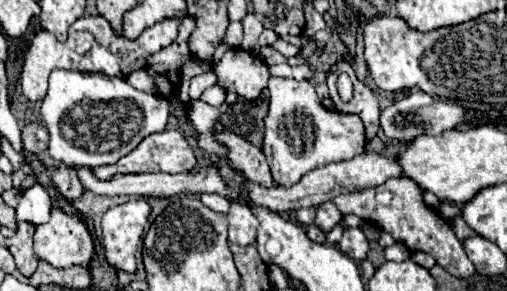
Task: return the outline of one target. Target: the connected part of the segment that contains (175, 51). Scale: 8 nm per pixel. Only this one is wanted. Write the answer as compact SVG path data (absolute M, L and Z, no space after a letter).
M186 16L186 18L182 20L182 24L180 24L178 38L176 38L170 46L162 48L160 52L156 52L156 54L152 54L152 56L148 58L148 72L150 72L154 78L160 76L160 74L166 76L166 74L170 74L170 72L172 72L172 76L180 76L182 64L184 64L186 60L190 60L188 38L190 38L194 26L196 26L196 20L194 20L192 16Z

